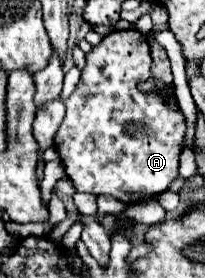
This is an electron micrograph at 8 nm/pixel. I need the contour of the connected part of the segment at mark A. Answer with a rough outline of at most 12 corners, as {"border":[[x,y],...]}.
{"border":[[107,34],[53,138],[77,192],[131,206],[179,176],[185,118]]}

